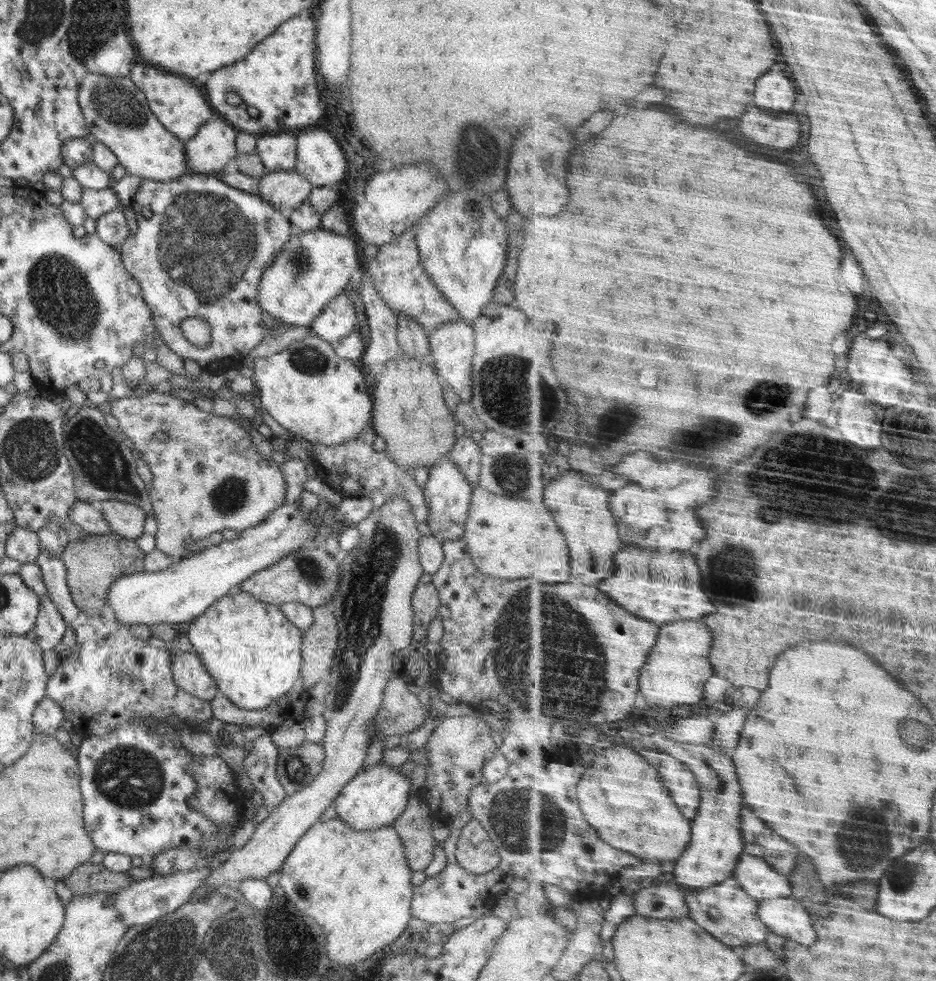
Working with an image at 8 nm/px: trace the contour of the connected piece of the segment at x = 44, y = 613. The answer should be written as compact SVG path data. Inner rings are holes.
M40 596L38 599L40 599L40 612L34 625L36 644L44 651L53 650L62 642L67 624L49 597Z

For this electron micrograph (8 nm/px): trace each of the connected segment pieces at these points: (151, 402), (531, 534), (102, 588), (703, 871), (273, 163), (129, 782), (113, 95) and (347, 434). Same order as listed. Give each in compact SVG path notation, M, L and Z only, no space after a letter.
M150 391L143 396L112 399L105 410L118 419L118 429L134 443L138 457L148 464L152 473L150 496L158 529L155 545L173 558L183 559L188 548L226 528L243 531L254 527L285 504L287 482L280 464L267 460L256 450L252 436L236 418L218 416L200 410L194 403L173 394Z
M480 486L473 489L463 539L480 572L499 579L571 582L572 554L566 538L554 520L554 512L542 500L502 498Z
M114 532L108 536L87 534L77 541L70 539L61 554L61 560L66 568L67 585L74 604L88 616L105 614L110 586L122 576L144 571L145 554L135 539L127 539Z
M659 726L656 733L650 735L658 749L688 764L703 786L702 806L700 816L694 822L692 846L678 860L674 872L675 882L687 891L712 887L734 876L736 868L744 853L747 852L747 841L744 841L744 825L742 825L742 810L744 810L744 788L740 783L740 775L734 754L722 749L714 749L707 744L688 744L670 740Z
M288 133L257 137L255 153L268 172L295 171L296 138Z
M124 722L102 737L82 738L77 748L84 824L88 835L92 837L94 848L99 848L104 854L112 852L149 859L178 846L228 846L228 838L234 836L237 825L228 823L228 829L220 829L208 815L189 807L188 802L196 795L198 784L192 780L192 773L188 772L192 754L182 745L180 733L156 735L148 729L146 722Z
M86 74L78 90L78 103L96 140L108 146L128 175L165 182L193 174L188 166L184 141L170 132L150 110L144 93L130 78Z
M314 333L285 345L280 352L255 357L252 369L261 406L292 435L338 446L372 427L371 378L360 364L338 356L333 344Z

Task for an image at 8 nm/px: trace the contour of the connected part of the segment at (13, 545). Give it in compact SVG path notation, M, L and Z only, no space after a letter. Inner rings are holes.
M17 526L6 539L6 555L21 563L34 563L40 552L40 540L32 530Z

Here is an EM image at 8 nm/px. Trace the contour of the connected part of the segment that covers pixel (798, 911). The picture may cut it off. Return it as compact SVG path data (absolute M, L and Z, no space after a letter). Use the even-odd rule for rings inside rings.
M798 896L780 897L761 901L760 917L772 931L802 944L818 942L814 918L802 902L794 902Z

